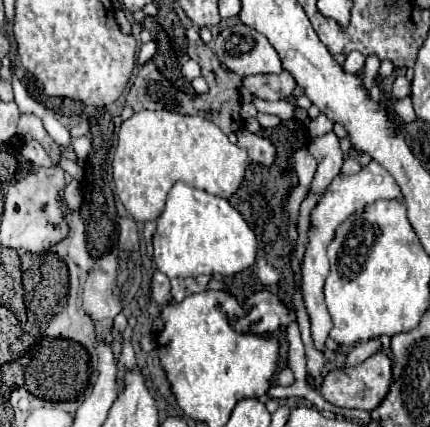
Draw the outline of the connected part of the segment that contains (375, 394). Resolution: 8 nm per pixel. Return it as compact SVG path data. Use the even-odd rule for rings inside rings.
M379 351L379 353L371 355L371 357L367 357L363 363L355 365L355 367L341 367L341 369L329 371L327 377L323 379L323 385L321 385L319 393L323 395L325 401L333 403L335 407L371 411L387 395L389 383L391 383L391 359L387 357L387 353Z

